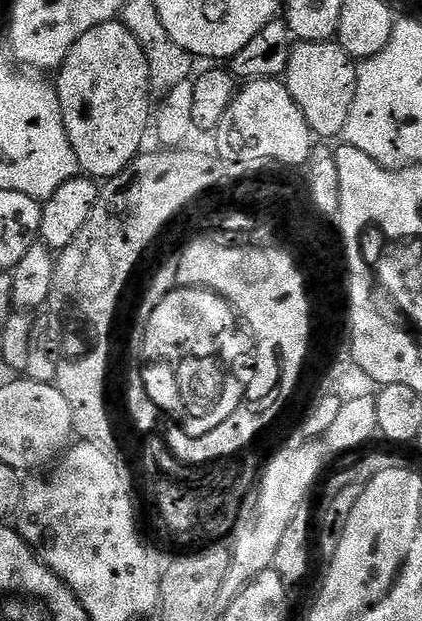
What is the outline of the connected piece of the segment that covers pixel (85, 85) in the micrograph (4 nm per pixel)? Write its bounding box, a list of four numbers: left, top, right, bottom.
[55,20,151,179]

